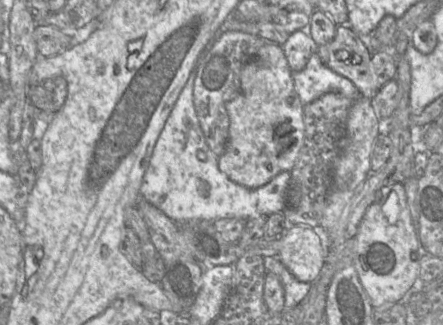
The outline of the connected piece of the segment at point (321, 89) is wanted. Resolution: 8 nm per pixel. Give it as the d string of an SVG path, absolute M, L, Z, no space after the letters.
M317 52L310 56L303 70L292 72L292 77L303 105L329 92L340 93L353 100L361 96L355 84L325 65Z

